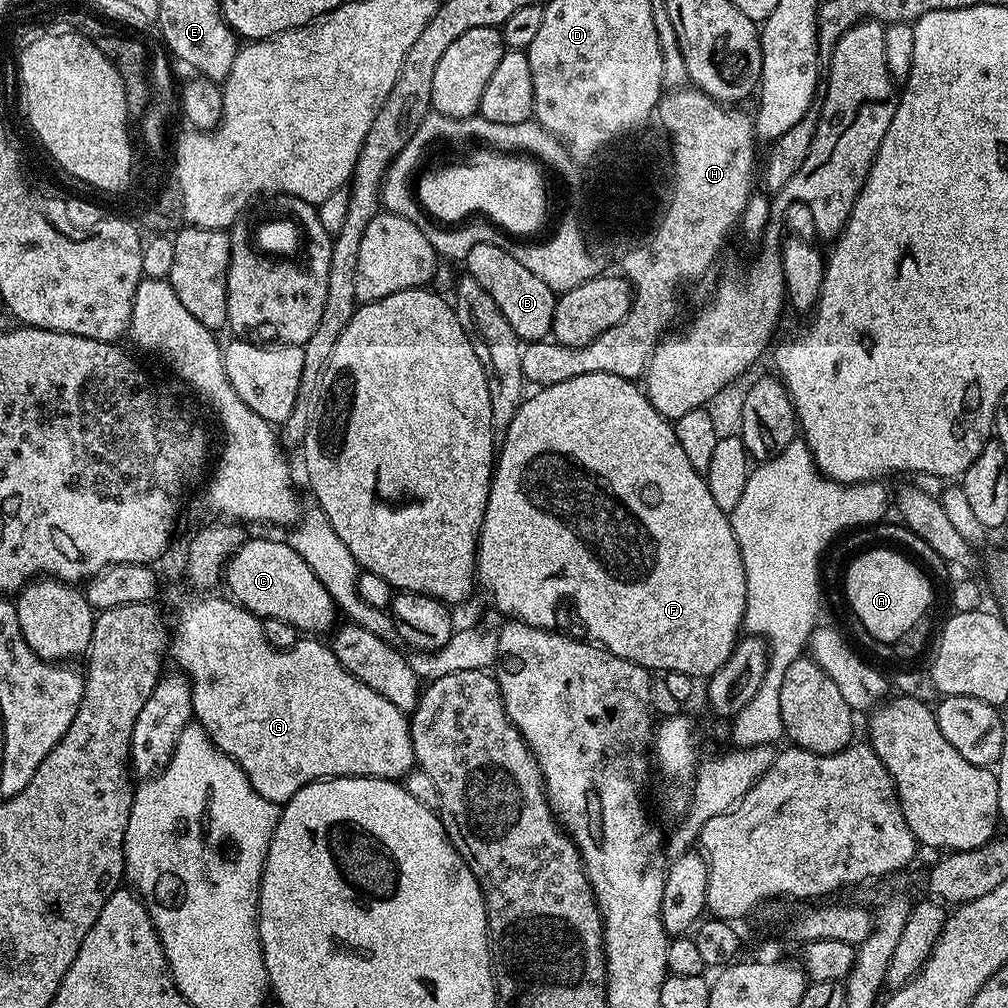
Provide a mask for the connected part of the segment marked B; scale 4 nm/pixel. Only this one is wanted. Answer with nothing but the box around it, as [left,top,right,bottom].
[466,244,557,341]

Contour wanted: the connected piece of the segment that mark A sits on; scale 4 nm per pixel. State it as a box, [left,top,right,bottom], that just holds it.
[842,548,932,646]

